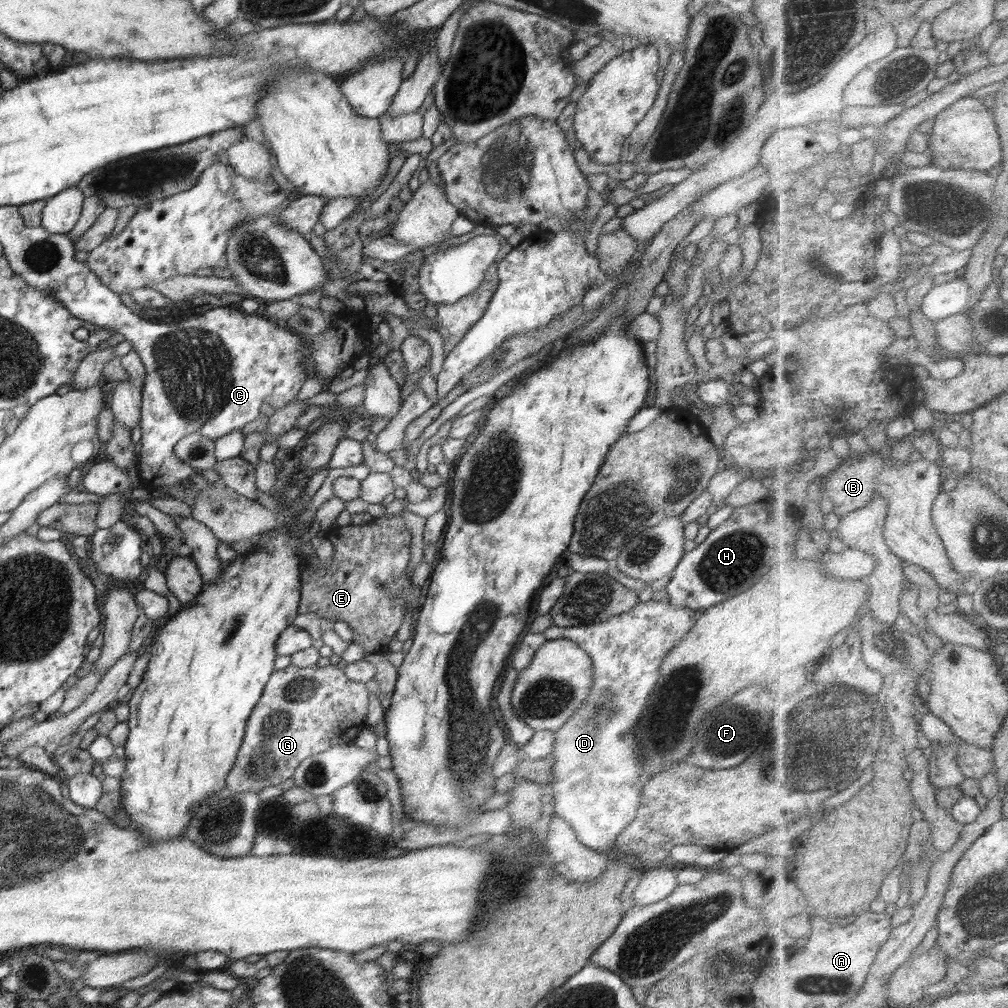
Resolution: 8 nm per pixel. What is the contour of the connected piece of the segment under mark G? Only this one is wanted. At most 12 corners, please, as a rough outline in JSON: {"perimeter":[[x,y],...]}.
{"perimeter":[[275,670],[226,784],[260,793],[354,741],[364,683]]}

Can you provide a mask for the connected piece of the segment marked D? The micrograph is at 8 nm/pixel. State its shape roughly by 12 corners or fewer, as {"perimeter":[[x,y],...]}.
{"perimeter":[[669,599],[552,625],[594,683],[555,731],[546,793],[615,854],[644,788],[632,728],[699,612]]}

